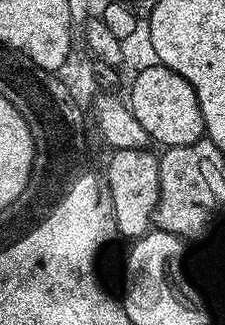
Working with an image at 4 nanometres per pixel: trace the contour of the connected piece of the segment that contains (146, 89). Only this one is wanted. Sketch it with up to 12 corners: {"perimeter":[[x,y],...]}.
{"perimeter":[[158,62],[135,73],[130,109],[164,148],[205,135],[186,78]]}

